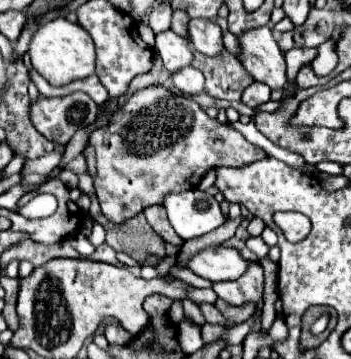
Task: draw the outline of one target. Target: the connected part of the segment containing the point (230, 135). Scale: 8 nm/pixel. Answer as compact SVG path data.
M147 86L129 96L127 102L111 114L105 128L91 132L91 144L97 152L97 174L93 178L95 196L101 204L105 218L115 224L137 216L147 206L159 204L159 200L163 200L167 192L183 192L187 188L197 188L205 172L209 172L211 168L241 168L267 156L261 148L249 144L239 130L227 124L219 124L217 120L209 118L195 100L173 94L165 86Z

